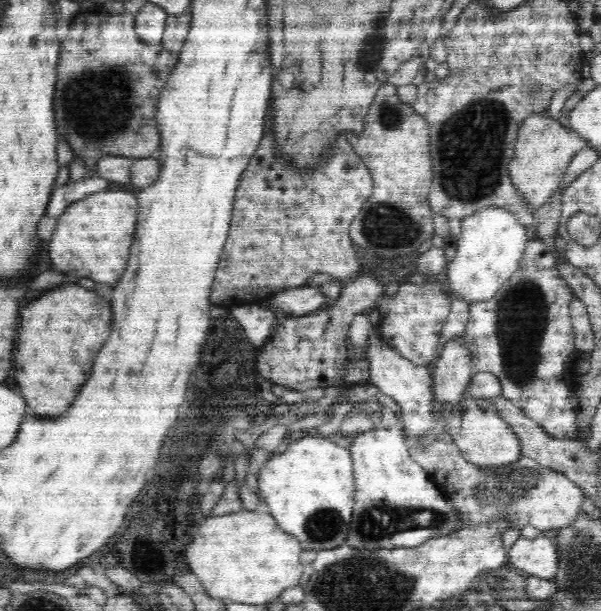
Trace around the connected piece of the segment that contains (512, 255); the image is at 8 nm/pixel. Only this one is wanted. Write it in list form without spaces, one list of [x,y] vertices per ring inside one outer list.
[[[487,207],[461,219],[461,235],[447,264],[449,293],[470,303],[488,301],[520,267],[531,230],[503,207]]]

